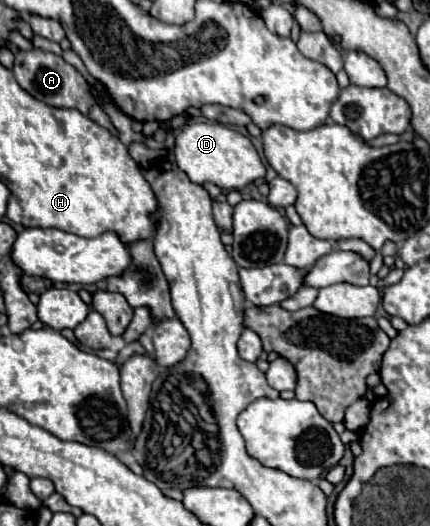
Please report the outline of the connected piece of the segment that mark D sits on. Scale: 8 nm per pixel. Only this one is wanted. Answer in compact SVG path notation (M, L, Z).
M202 122L186 126L174 142L172 158L182 172L196 184L212 182L222 190L240 190L252 184L256 178L266 176L266 168L258 156L254 144L240 132L226 128L218 122Z

